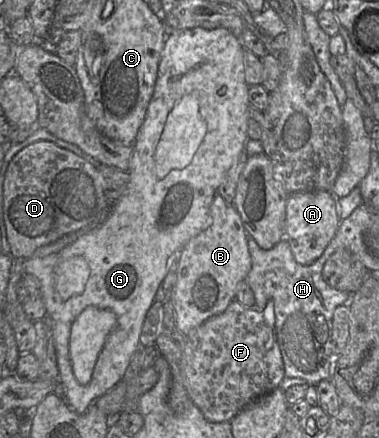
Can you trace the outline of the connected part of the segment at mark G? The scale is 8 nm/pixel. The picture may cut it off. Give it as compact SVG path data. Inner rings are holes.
M196 27L193 29L177 30L172 34L168 35L165 39L164 47L160 56L154 92L148 105L143 124L141 125L136 140L133 144L133 153L131 156L129 169L127 170L130 175L130 180L126 190L121 195L121 197L116 202L114 202L107 218L97 229L87 235L78 238L76 241L61 250L59 253L51 254L43 258L31 256L31 258L28 258L23 262L23 276L24 273L30 273L36 276L41 283L41 298L45 303L47 316L50 316L54 321L54 341L57 356L57 365L59 370L59 381L64 387L64 398L66 402L75 412L79 414L85 413L89 406L93 404L93 402L97 398L112 389L118 382L123 379L125 372L129 367L130 360L137 346L140 344L140 335L142 332L145 317L149 308L155 301L155 294L157 292L157 289L163 283L163 280L167 274L167 270L169 269L169 264L188 241L190 241L204 229L209 227L211 217L211 205L214 197L218 194L218 189L224 181L228 171L237 161L239 155L245 148L245 144L249 139L247 111L250 103L248 97L249 85L245 80L243 49L244 48L240 39L234 36L228 29L222 27L211 30ZM188 94L192 94L198 99L201 119L206 126L206 135L198 150L196 151L191 163L187 167L181 170L172 170L163 179L158 179L156 176L156 168L154 164L156 144L164 130L168 114L173 109L176 102L179 101L184 95ZM74 256L81 256L86 259L90 267L90 275L82 294L72 297L70 299L62 299L56 292L56 266L59 262Z

